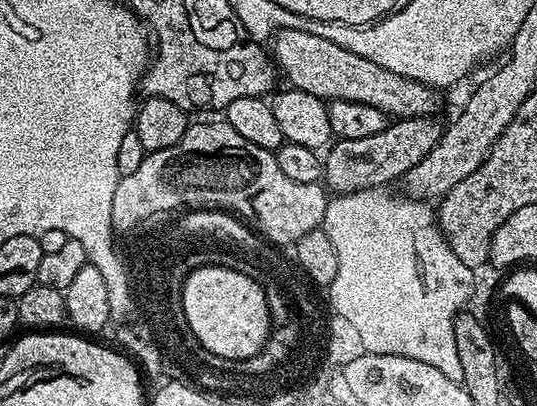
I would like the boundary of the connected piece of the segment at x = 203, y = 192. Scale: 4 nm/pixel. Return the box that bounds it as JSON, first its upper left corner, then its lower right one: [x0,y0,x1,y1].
[112,121,329,245]

